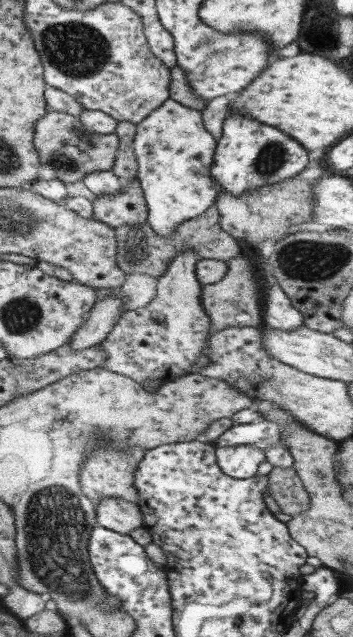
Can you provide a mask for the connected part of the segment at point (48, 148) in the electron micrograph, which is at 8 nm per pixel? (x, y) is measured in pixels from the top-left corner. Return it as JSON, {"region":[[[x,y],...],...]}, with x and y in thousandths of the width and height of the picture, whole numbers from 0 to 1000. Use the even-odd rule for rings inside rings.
{"region":[[[130,176],[93,201],[93,229],[105,237],[110,259],[142,259],[159,270],[156,281],[204,287],[238,281],[266,268],[314,267],[337,226],[329,210],[283,212],[252,207],[218,182],[170,176]]]}

